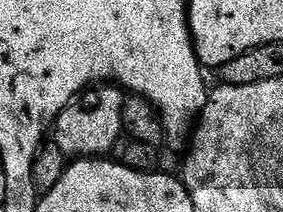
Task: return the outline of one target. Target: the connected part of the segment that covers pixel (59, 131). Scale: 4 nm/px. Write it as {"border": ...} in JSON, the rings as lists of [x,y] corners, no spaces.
{"border":[[[97,84],[75,98],[56,117],[54,144],[64,153],[65,159],[79,160],[111,155],[114,144],[124,134],[122,108],[125,97],[125,91],[115,84]]]}

